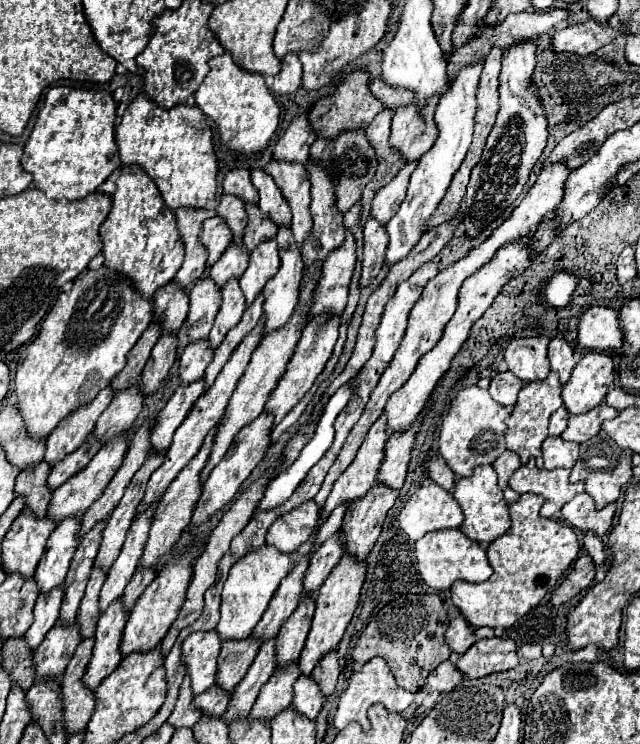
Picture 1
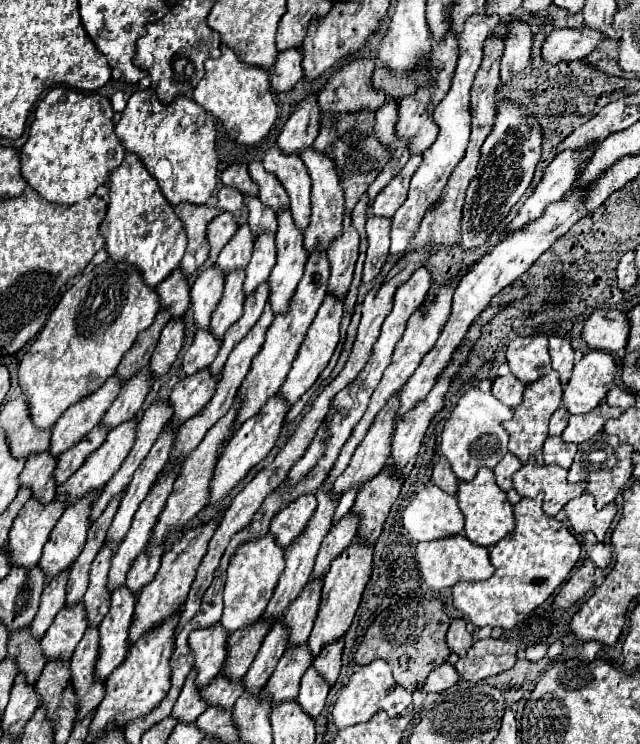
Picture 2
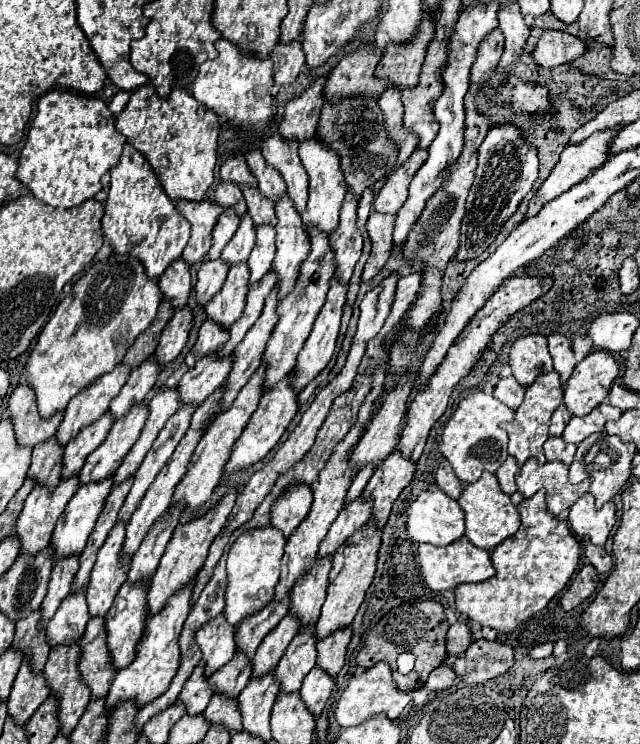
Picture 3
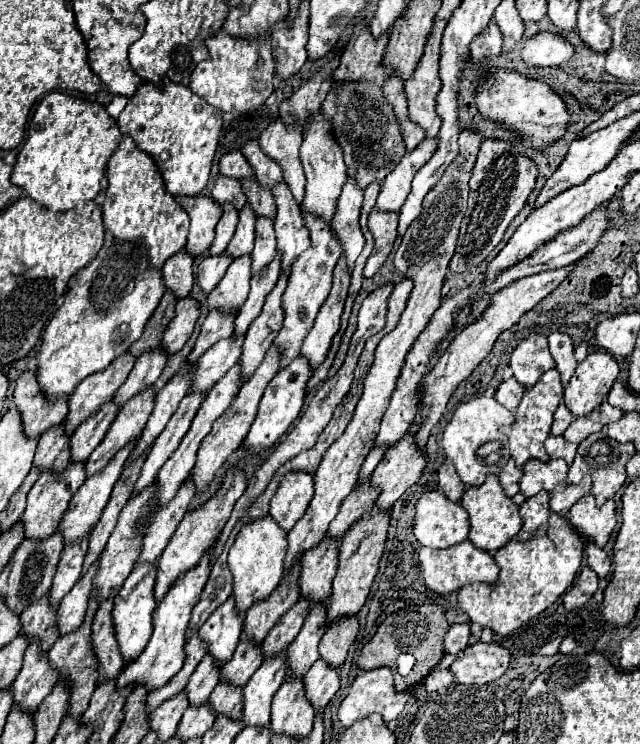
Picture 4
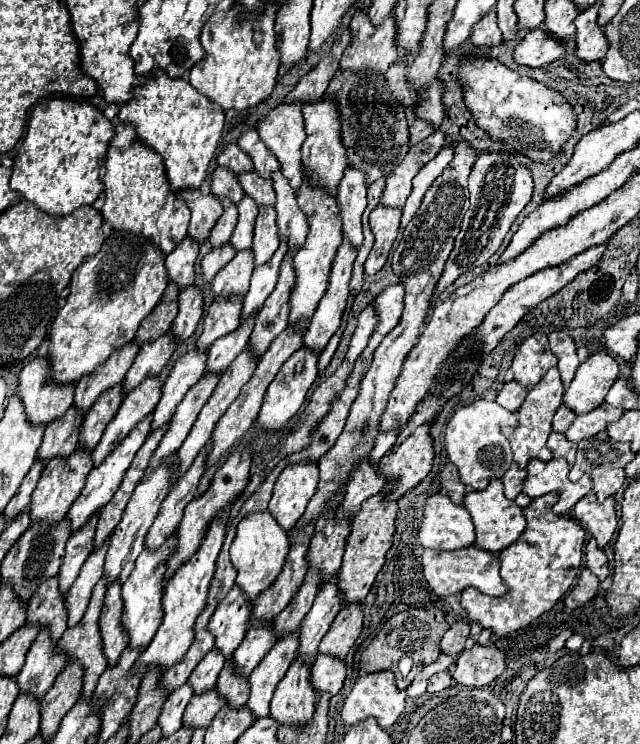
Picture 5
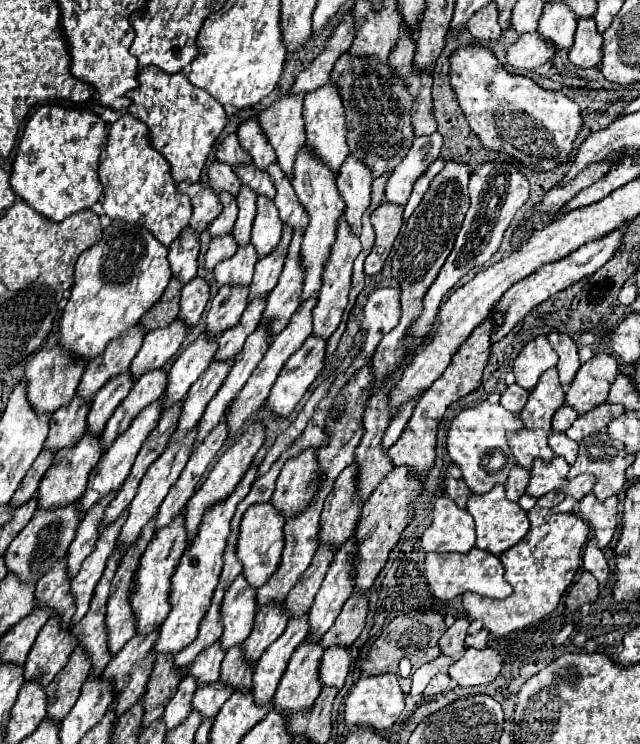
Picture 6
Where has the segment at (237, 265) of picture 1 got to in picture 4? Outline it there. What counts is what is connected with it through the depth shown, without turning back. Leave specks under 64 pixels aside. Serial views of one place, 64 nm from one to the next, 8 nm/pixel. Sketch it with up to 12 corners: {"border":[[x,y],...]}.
{"border":[[248,204],[226,248],[232,256],[250,254],[254,248],[256,214]]}

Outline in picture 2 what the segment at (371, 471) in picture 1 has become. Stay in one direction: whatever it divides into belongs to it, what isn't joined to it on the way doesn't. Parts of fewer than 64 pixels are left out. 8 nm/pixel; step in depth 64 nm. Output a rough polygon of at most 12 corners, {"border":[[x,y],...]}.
{"border":[[398,392],[376,414],[334,494],[362,486],[390,458]]}

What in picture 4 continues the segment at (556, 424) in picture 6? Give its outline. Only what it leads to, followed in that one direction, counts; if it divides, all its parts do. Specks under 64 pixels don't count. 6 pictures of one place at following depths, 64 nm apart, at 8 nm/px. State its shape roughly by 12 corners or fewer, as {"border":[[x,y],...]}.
{"border":[[558,406],[554,414],[552,434],[562,434],[570,422],[572,412],[564,406]]}

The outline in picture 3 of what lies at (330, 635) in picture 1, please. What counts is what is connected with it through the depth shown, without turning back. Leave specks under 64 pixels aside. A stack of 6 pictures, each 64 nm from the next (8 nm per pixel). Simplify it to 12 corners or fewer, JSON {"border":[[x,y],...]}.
{"border":[[366,522],[332,556],[318,640],[348,626],[376,572],[382,528]]}

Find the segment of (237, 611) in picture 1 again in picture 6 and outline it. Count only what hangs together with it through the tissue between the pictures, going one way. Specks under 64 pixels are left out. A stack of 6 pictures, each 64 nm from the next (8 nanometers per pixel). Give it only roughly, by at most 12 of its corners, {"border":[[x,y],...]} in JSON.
{"border":[[270,500],[242,518],[236,554],[248,584],[276,572],[284,514]]}

